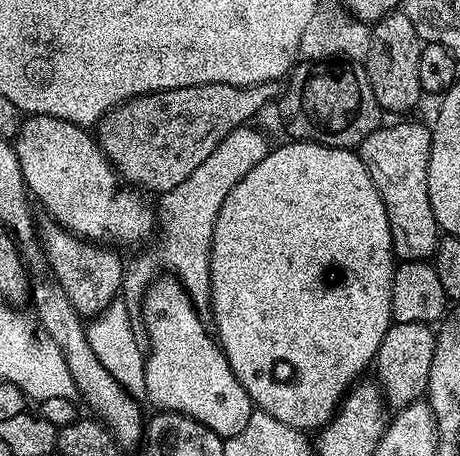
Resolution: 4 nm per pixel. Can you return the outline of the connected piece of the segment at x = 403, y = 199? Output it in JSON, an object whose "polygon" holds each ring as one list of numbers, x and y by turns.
{"polygon":[[396,123,393,127,377,126,376,131,363,139,358,148,362,165,366,165,370,181,374,181,386,205,393,256,406,263,431,260,442,238,442,232,434,217,434,209,430,209,428,200,431,148,431,130,420,123]]}

